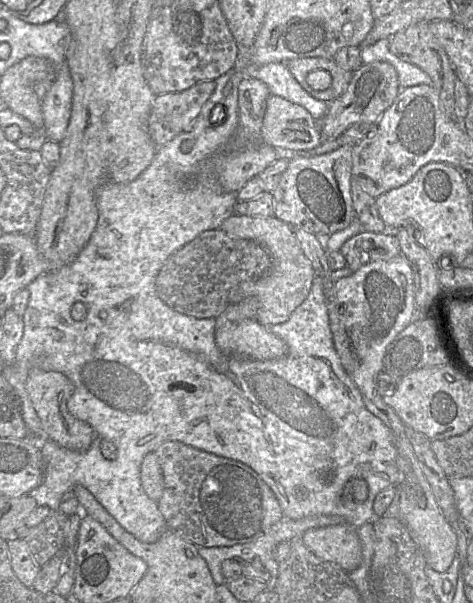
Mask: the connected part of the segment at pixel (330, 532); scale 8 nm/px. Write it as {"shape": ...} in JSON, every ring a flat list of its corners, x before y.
{"shape":[[345,522,309,529,302,539,318,558,335,563,347,572,355,570,361,563,362,546,357,530]]}

